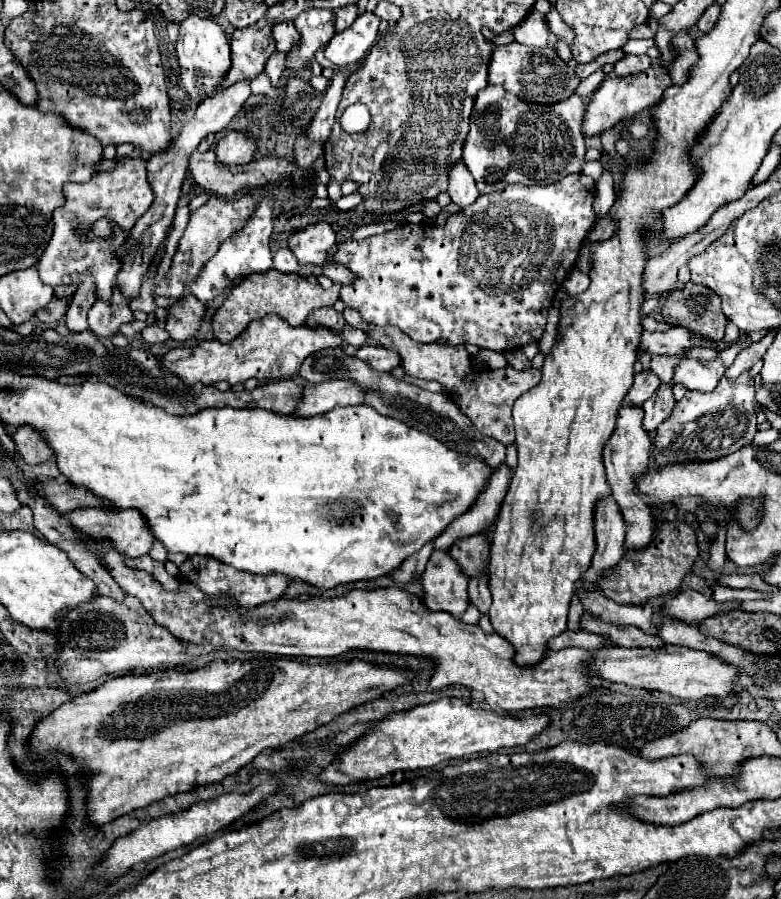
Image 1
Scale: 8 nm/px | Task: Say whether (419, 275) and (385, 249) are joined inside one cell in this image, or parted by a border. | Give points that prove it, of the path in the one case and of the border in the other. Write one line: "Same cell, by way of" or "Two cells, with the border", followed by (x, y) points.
Same cell, by way of (398, 256)

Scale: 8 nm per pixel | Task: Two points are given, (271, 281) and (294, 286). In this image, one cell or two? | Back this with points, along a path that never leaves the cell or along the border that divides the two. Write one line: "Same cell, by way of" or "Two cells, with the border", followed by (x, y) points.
Same cell, by way of (282, 279)

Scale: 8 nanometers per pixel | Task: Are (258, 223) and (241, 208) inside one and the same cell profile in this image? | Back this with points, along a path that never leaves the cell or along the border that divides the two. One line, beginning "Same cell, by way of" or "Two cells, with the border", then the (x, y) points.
Two cells, with the border (198, 276), (205, 267), (205, 264), (217, 255), (221, 244), (224, 244), (234, 233), (243, 229), (243, 226), (254, 214), (256, 207)

